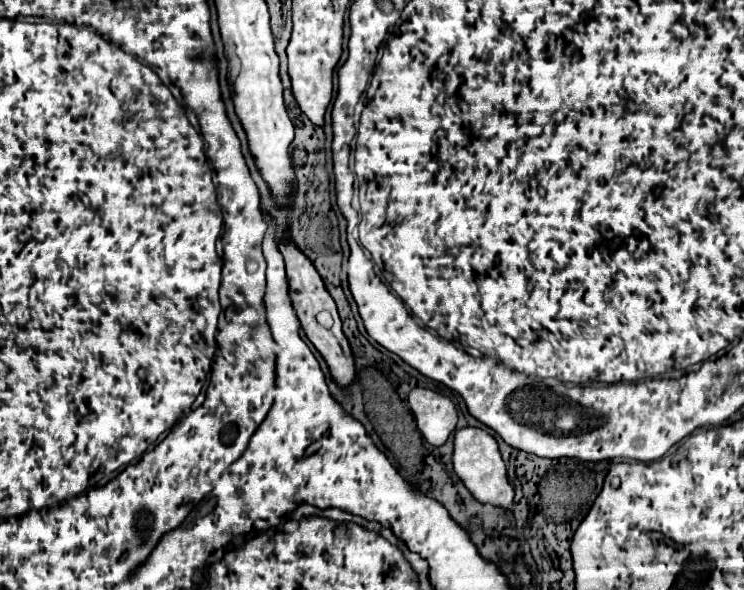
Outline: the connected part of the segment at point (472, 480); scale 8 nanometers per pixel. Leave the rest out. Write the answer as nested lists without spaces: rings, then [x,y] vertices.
[[[471,426],[457,430],[454,435],[452,456],[452,464],[455,466],[457,476],[463,480],[463,484],[471,490],[471,494],[479,502],[489,502],[493,506],[511,508],[511,504],[513,504],[513,488],[509,486],[507,472],[505,472],[505,462],[503,462],[503,458],[499,454],[497,440],[489,432]]]

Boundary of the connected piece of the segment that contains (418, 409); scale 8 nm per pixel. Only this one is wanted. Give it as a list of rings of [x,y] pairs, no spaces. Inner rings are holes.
[[[413,388],[409,392],[409,408],[415,416],[421,436],[431,446],[441,446],[457,424],[453,402],[429,388]]]

